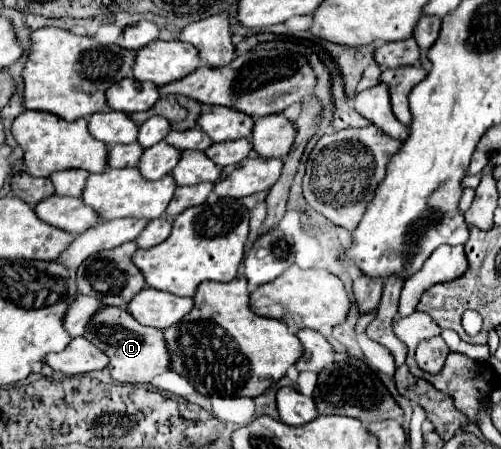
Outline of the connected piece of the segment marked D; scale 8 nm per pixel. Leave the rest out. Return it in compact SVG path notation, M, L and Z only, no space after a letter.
M102 306L88 322L84 338L88 338L98 350L102 350L110 362L108 372L118 382L144 384L154 376L168 370L168 350L164 350L164 336L156 328L140 326L124 308Z

